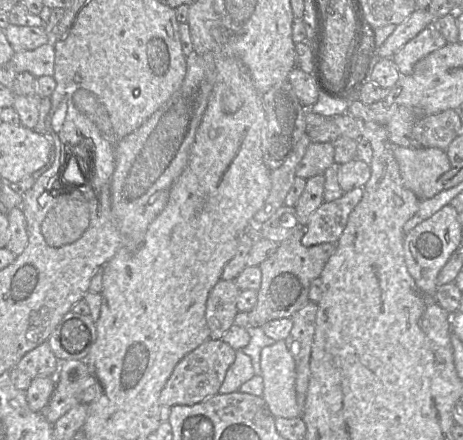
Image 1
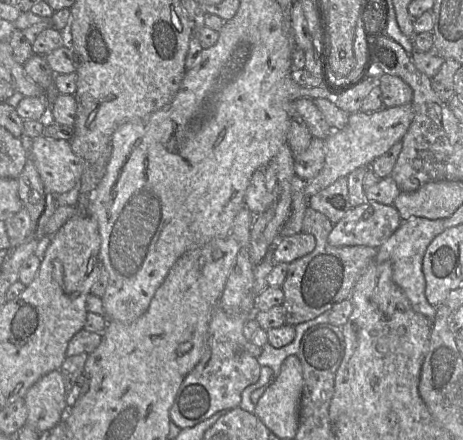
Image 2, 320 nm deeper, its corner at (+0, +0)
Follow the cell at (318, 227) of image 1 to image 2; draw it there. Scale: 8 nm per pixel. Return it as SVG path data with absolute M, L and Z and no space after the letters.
M375 201L351 208L328 236L335 247L369 246L379 248L399 228L402 218L393 205Z

